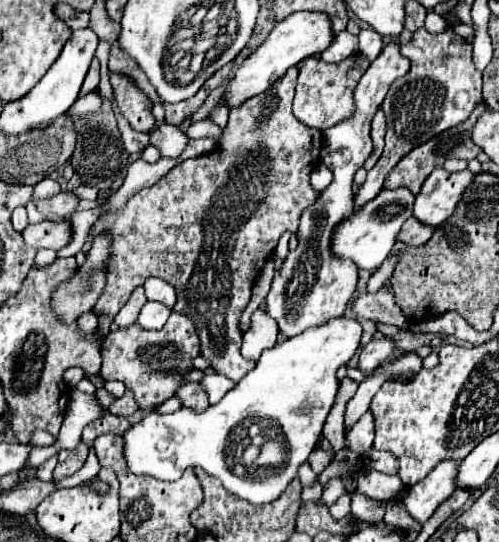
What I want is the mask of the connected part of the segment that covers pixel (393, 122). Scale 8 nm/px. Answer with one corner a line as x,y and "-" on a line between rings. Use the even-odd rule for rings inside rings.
464,23
450,25
440,35
432,35
422,27
414,33
410,43
400,47
402,55
410,59
412,67
400,81
390,85
382,103
388,123
386,147
378,163
372,167
372,171
368,171
366,183
356,193
356,209
362,209
366,201
372,201
382,191
386,173
396,165
396,161
410,153
410,149
466,121
474,107
482,103
482,73
472,61
472,35
474,29

